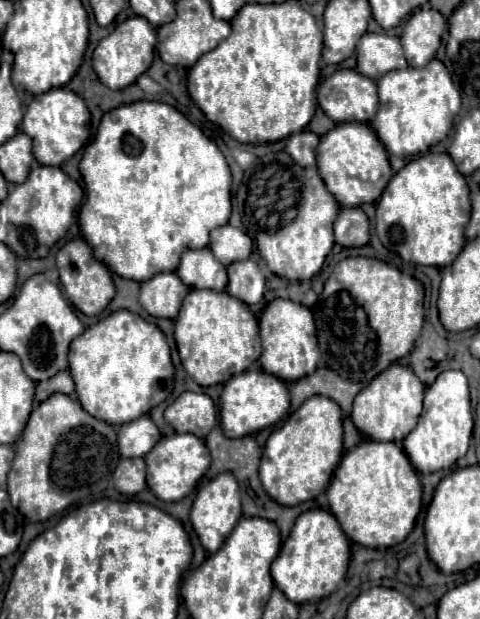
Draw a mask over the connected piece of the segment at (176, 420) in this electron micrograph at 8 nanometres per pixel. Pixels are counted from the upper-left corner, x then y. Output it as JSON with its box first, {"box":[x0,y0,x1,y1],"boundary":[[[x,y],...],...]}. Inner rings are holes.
{"box":[165,391,217,439],"boundary":[[[185,391],[165,409],[165,421],[177,433],[193,433],[199,439],[205,439],[217,423],[215,405],[205,393]]]}

